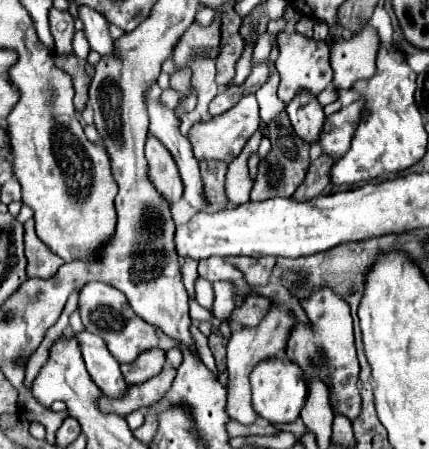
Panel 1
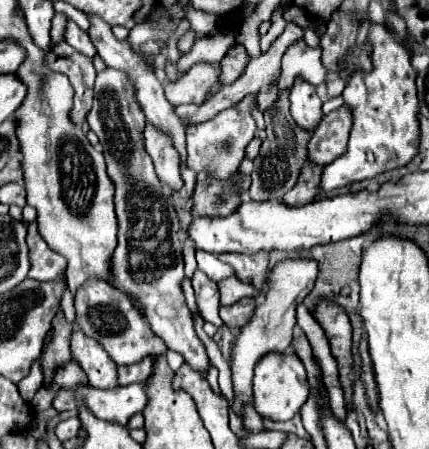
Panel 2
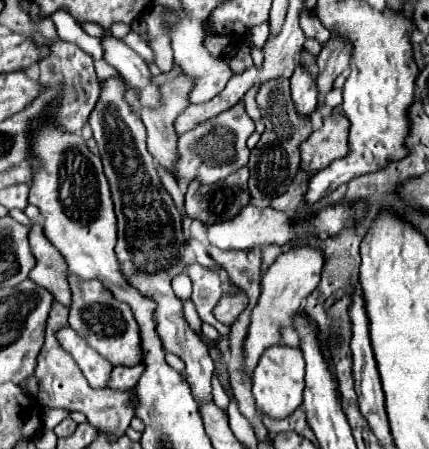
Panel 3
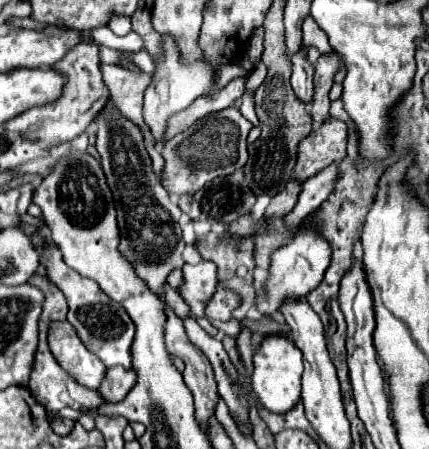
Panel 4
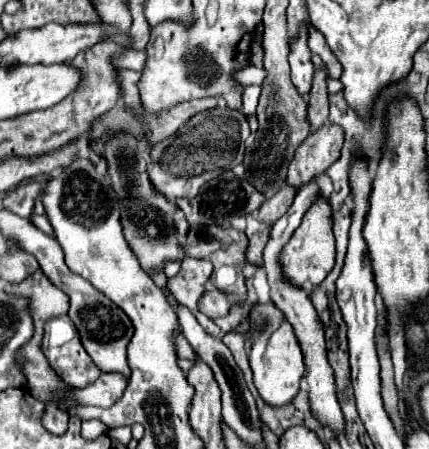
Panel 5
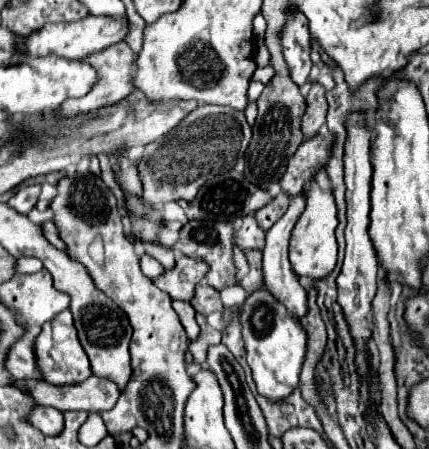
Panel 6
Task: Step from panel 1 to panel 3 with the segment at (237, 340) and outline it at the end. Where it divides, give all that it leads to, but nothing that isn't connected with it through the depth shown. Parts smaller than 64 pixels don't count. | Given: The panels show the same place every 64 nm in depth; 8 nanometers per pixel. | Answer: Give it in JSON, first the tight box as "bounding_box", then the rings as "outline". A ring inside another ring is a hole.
{"bounding_box":[244,244,324,372],"outline":[[[304,244],[304,246],[294,246],[288,252],[282,252],[274,260],[274,264],[266,270],[260,282],[262,292],[260,292],[258,304],[252,310],[252,322],[250,322],[250,330],[248,330],[246,344],[244,344],[246,372],[252,372],[256,368],[258,358],[268,346],[282,344],[280,328],[292,326],[292,318],[298,314],[302,300],[318,286],[322,266],[324,266],[324,254],[320,252],[320,248],[312,248]]]}

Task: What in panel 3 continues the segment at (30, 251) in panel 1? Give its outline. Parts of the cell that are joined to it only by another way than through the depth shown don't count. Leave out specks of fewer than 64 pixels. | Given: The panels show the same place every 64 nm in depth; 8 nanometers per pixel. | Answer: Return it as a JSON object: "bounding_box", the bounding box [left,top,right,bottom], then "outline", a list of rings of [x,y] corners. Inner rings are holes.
{"bounding_box":[30,223,70,308],"outline":[[[35,223],[30,230],[30,248],[36,256],[36,266],[30,272],[30,278],[42,288],[50,288],[50,292],[70,308],[70,288],[66,282],[66,264],[60,252],[48,242],[43,228]]]}

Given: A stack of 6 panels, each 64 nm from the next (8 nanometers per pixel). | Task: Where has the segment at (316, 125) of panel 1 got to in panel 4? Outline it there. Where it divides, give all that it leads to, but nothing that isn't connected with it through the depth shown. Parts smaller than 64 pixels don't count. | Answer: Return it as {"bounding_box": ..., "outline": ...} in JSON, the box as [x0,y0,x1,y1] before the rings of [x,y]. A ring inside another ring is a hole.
{"bounding_box":[290,48,314,104],"outline":[[[302,48],[302,52],[296,52],[290,58],[290,62],[292,62],[292,88],[294,88],[296,96],[308,104],[314,96],[314,84],[312,84],[314,66],[308,62],[304,48]]]}

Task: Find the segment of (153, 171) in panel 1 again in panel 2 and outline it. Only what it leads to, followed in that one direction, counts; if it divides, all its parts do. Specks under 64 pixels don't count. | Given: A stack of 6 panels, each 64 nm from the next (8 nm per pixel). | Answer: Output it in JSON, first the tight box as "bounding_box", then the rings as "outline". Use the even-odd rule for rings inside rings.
{"bounding_box":[144,122,180,190],"outline":[[[146,122],[144,145],[154,160],[156,174],[160,176],[160,180],[172,190],[180,190],[180,154],[176,152],[176,148],[172,148],[172,140],[168,140],[168,136],[160,132],[160,128],[152,128],[152,122]]]}

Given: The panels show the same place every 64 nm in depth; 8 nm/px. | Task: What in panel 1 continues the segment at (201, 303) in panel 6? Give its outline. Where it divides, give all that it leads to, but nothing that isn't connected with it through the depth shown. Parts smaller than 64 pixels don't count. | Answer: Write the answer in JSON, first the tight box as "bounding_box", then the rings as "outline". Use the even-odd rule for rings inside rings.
{"bounding_box":[228,294,270,326],"outline":[[[250,294],[248,300],[244,300],[244,304],[240,304],[240,308],[232,310],[228,322],[232,322],[234,326],[254,326],[268,312],[268,308],[270,308],[268,302],[270,302],[268,298]]]}

